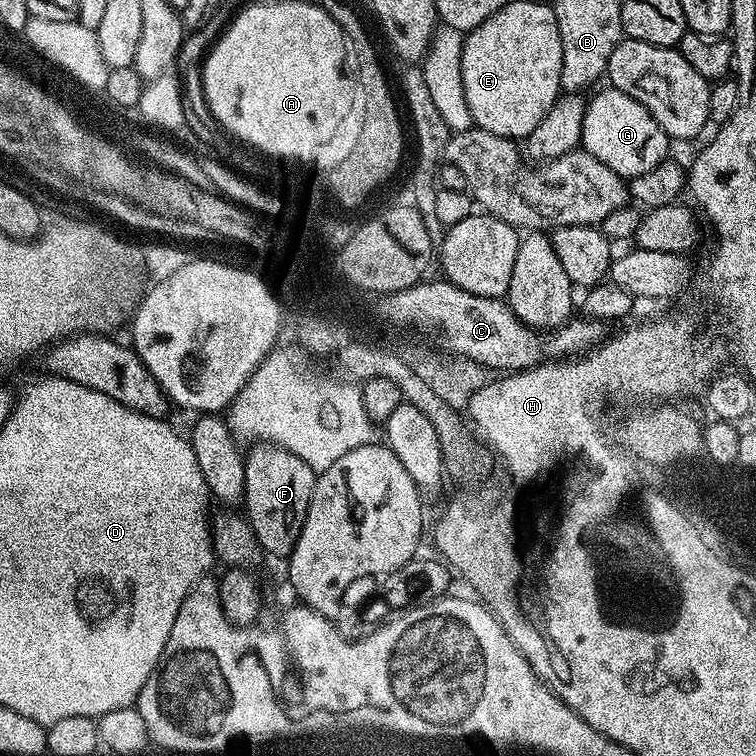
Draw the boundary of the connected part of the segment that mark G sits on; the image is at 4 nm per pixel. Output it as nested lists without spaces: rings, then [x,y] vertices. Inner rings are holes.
[[[611,86],[604,89],[588,100],[586,118],[582,122],[582,138],[580,139],[583,151],[594,154],[610,170],[614,170],[619,176],[631,178],[638,174],[646,174],[646,170],[654,170],[669,155],[668,144],[670,138],[654,122],[652,115],[630,94],[622,94],[622,90]]]

